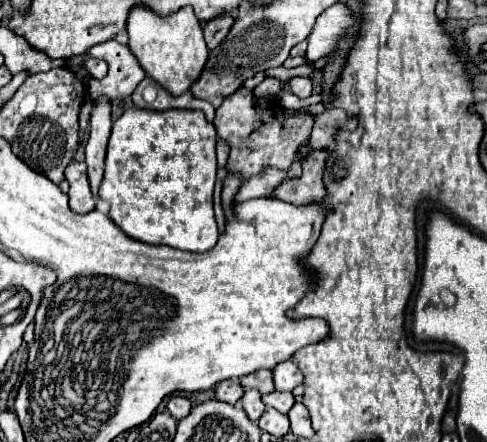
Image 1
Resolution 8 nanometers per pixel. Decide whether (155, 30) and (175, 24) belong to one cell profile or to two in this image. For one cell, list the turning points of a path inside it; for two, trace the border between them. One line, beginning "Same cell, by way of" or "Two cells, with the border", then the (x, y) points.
Same cell, by way of (167, 36)

